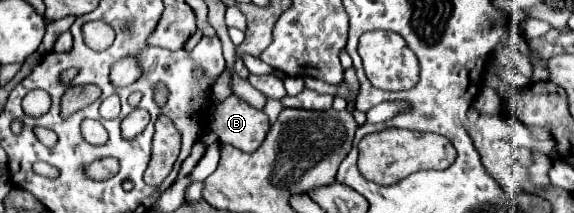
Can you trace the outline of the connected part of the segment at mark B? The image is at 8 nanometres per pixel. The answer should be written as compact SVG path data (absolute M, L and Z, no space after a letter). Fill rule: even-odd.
M230 95L216 103L209 112L209 128L226 145L234 145L244 153L256 151L268 135L270 121L260 109L250 107L238 95Z

